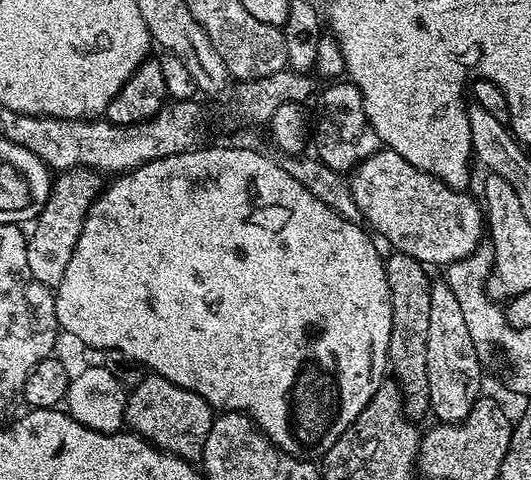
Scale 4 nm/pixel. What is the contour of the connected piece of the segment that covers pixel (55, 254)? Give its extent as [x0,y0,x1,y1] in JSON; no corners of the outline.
[27,167,105,288]

